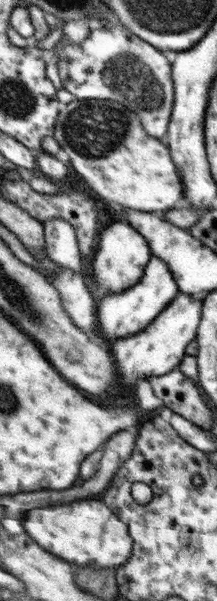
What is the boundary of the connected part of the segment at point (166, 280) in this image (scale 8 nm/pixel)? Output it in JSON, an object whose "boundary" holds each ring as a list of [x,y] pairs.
{"boundary":[[[152,256],[150,268],[145,268],[146,280],[140,280],[129,290],[120,294],[106,295],[97,302],[97,319],[100,326],[100,336],[106,338],[124,338],[129,335],[136,335],[146,329],[146,326],[153,322],[163,310],[169,306],[177,294],[180,286],[174,280],[173,273],[170,272],[169,265],[157,256]]]}

